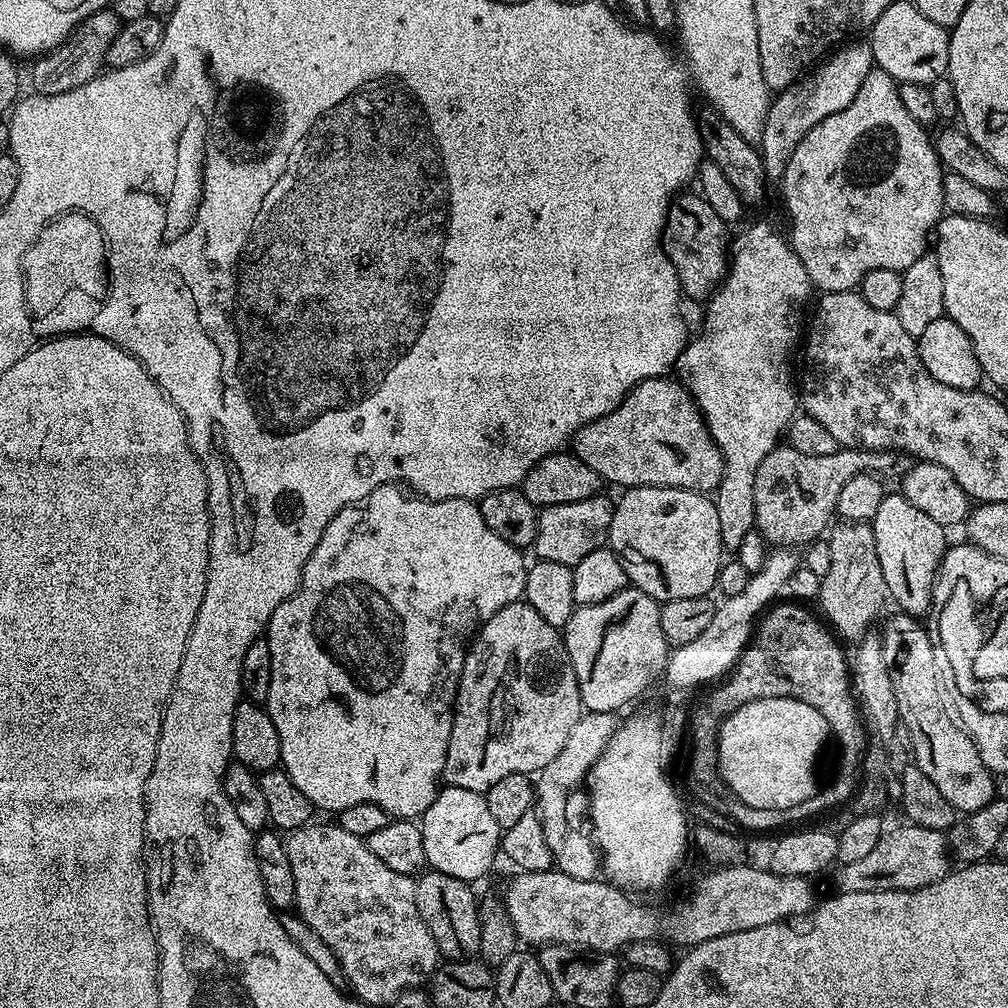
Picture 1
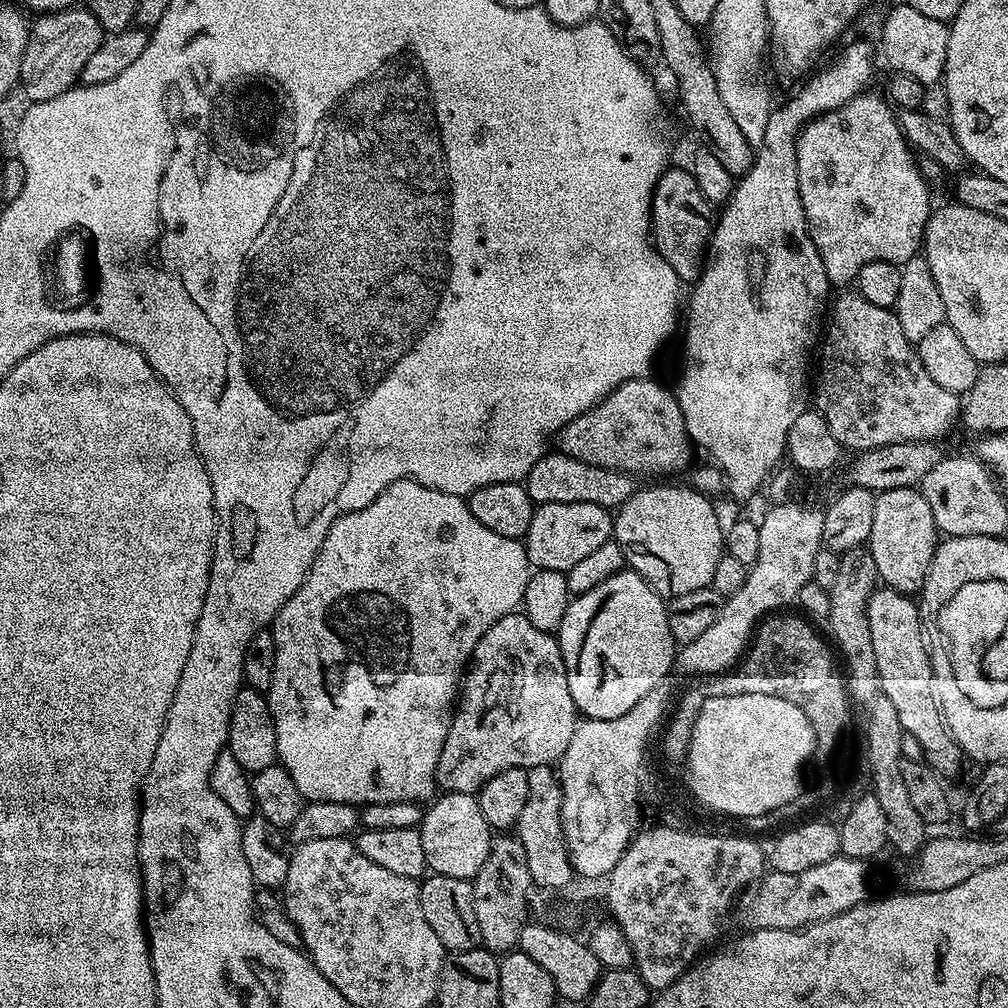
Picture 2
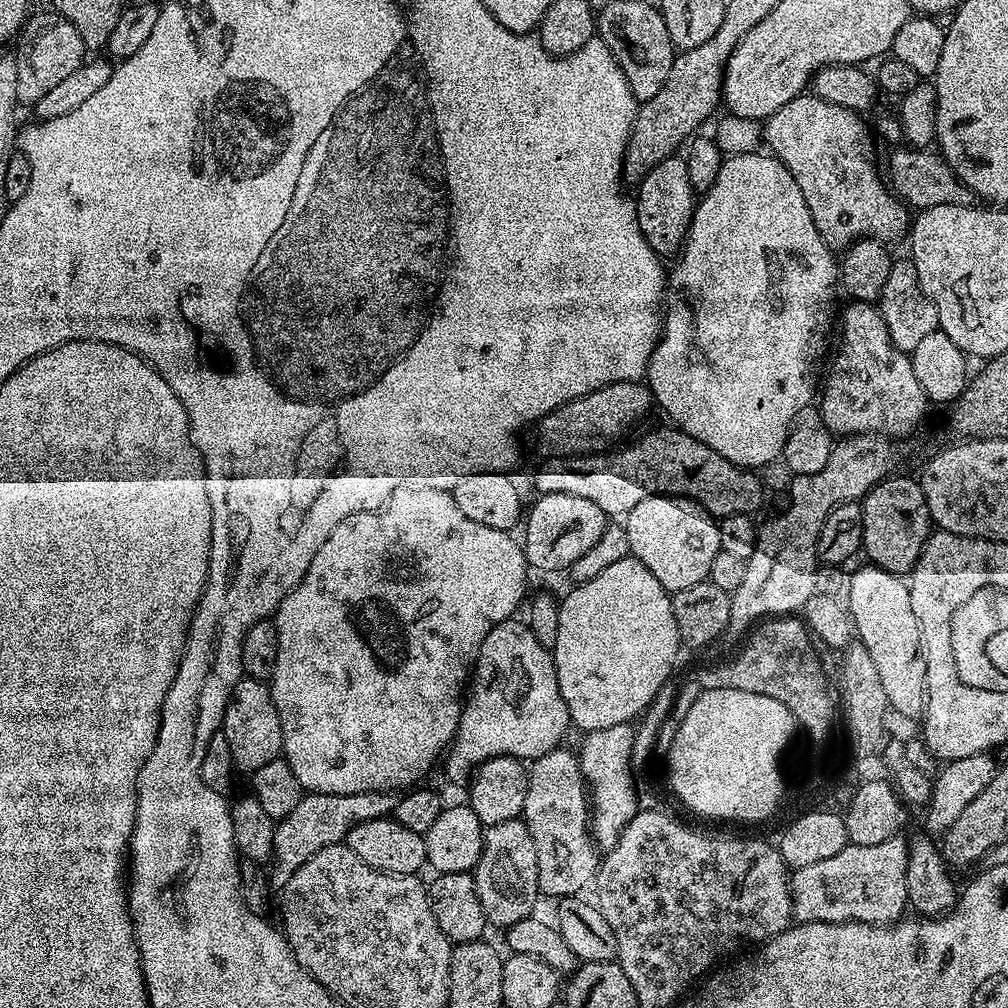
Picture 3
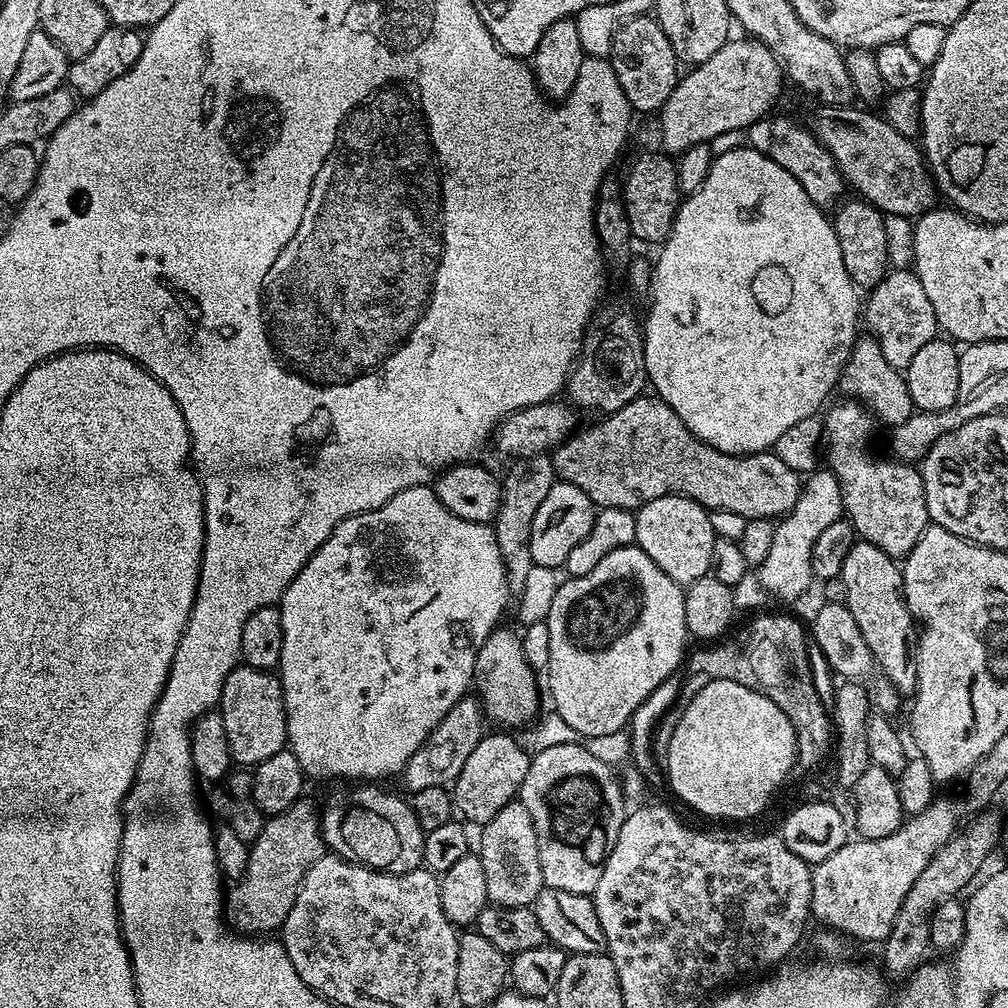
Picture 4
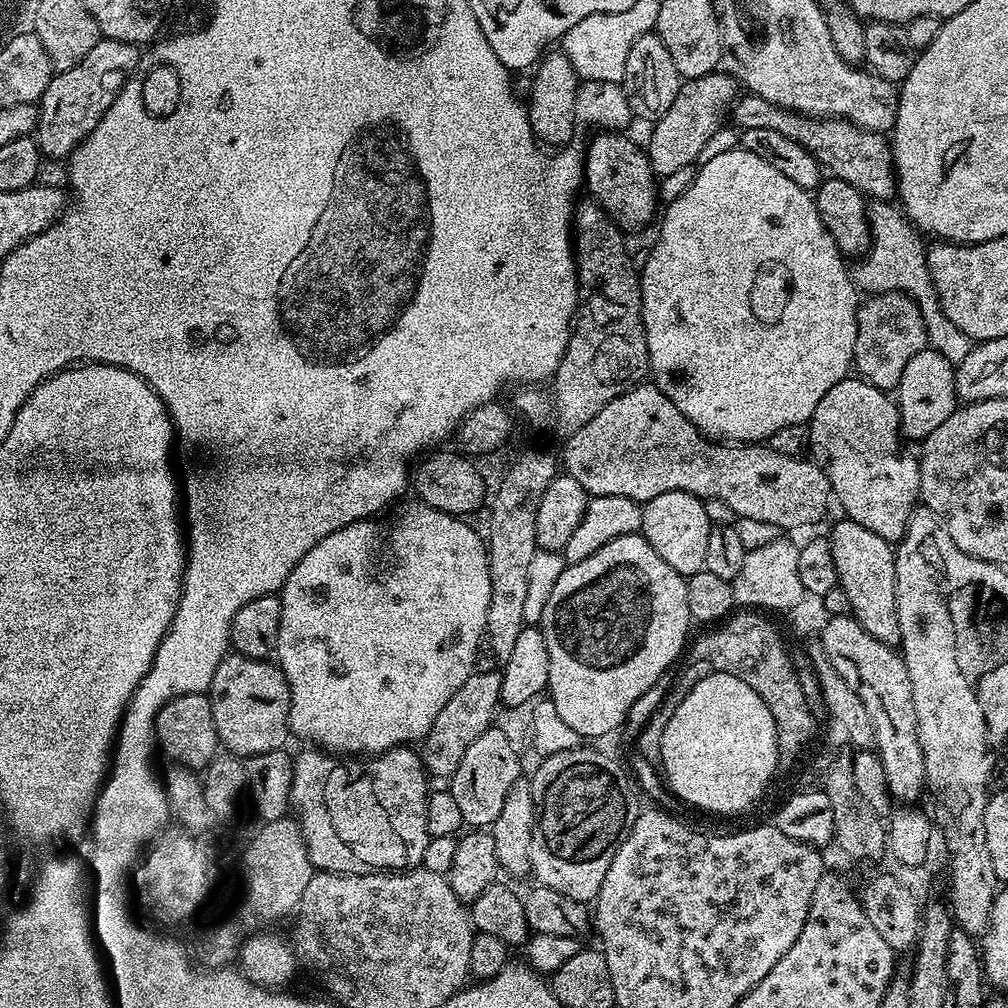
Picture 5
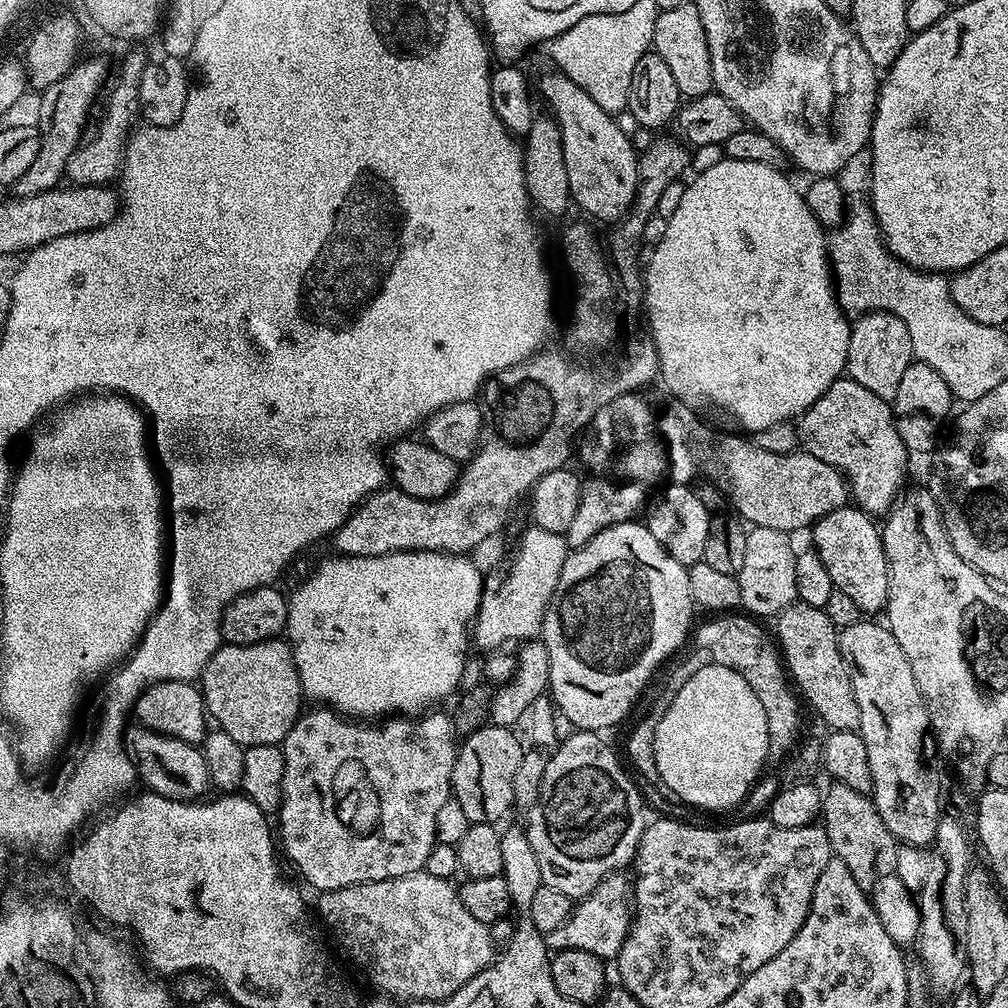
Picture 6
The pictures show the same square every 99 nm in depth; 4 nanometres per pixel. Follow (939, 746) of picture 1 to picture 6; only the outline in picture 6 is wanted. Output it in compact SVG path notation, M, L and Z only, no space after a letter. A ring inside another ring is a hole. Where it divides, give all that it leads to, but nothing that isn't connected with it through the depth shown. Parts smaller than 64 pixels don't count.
M845 506L826 514L812 525L811 547L822 558L830 573L833 589L847 594L860 607L861 613L883 613L888 607L888 559L884 553L884 538L877 521L855 506Z

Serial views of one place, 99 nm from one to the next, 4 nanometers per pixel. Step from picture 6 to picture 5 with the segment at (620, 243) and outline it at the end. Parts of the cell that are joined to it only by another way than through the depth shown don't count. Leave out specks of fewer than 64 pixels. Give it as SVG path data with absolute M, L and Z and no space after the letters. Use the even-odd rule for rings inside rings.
M723 70L681 83L674 102L670 102L670 110L666 110L666 114L662 114L662 118L651 125L652 133L648 136L646 155L657 177L663 178L674 174L674 170L682 170L682 166L696 164L698 152L705 146L707 139L725 123L726 113L737 95L736 77L729 76Z

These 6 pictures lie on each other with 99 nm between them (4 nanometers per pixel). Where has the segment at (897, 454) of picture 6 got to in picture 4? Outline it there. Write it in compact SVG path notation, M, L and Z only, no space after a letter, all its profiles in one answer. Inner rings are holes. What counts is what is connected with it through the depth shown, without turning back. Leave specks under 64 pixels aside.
M851 398L843 402L845 404L833 403L823 413L822 419L826 464L828 460L827 467L840 483L846 519L856 529L860 540L878 546L878 550L887 556L907 558L930 523L926 510L926 490L919 467L895 458L879 460L868 449L873 417L859 402Z

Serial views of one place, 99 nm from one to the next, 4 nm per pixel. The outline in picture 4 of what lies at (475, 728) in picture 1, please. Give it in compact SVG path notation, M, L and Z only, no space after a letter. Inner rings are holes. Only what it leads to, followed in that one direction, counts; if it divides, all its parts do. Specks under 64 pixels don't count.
M496 627L488 635L486 642L482 642L482 646L478 650L478 658L474 662L474 674L472 675L474 692L480 704L483 705L485 717L491 723L493 720L496 726L504 726L500 724L524 724L523 726L528 726L537 719L536 711L540 708L540 692L542 696L542 688L541 685L540 688L536 685L537 669L532 668L530 662L526 662L523 639L517 633L515 636L510 629L504 627Z

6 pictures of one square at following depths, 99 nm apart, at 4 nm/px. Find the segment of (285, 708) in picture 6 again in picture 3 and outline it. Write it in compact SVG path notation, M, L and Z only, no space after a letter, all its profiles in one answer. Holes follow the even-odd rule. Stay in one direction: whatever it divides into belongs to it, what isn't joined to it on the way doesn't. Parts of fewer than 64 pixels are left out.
M251 678L240 679L230 694L222 731L230 746L233 765L239 771L241 768L245 774L257 772L262 766L266 766L266 762L281 759L284 750L282 722L274 706L272 689L265 681Z

